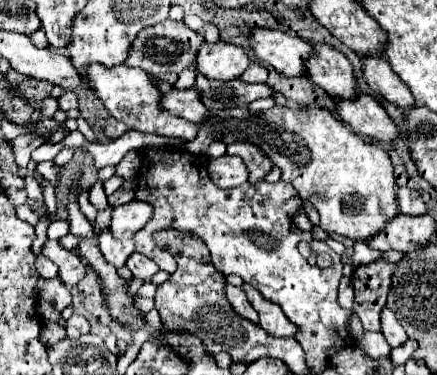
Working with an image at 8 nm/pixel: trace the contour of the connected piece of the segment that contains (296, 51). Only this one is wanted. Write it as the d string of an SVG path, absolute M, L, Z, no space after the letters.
M254 27L248 35L248 43L250 43L256 59L266 61L278 73L282 73L286 77L306 75L304 61L312 51L308 41L292 37L284 31Z

